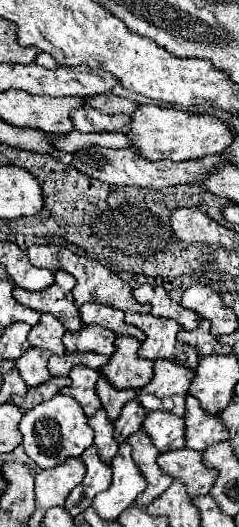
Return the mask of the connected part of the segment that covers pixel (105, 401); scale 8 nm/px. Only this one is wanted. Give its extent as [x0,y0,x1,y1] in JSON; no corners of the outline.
[95,377,137,421]

